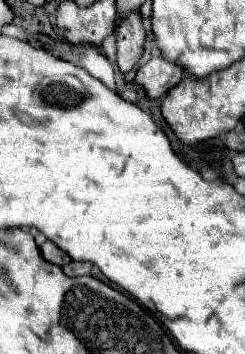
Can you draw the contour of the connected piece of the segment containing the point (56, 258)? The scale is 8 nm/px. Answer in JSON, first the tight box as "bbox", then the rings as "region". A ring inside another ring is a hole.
{"bbox":[40,240,70,266],"region":[[[46,240],[40,250],[42,250],[42,256],[56,266],[64,266],[70,262],[70,256],[66,252],[62,252],[58,246],[54,246],[54,242],[50,242],[50,240]]]}

